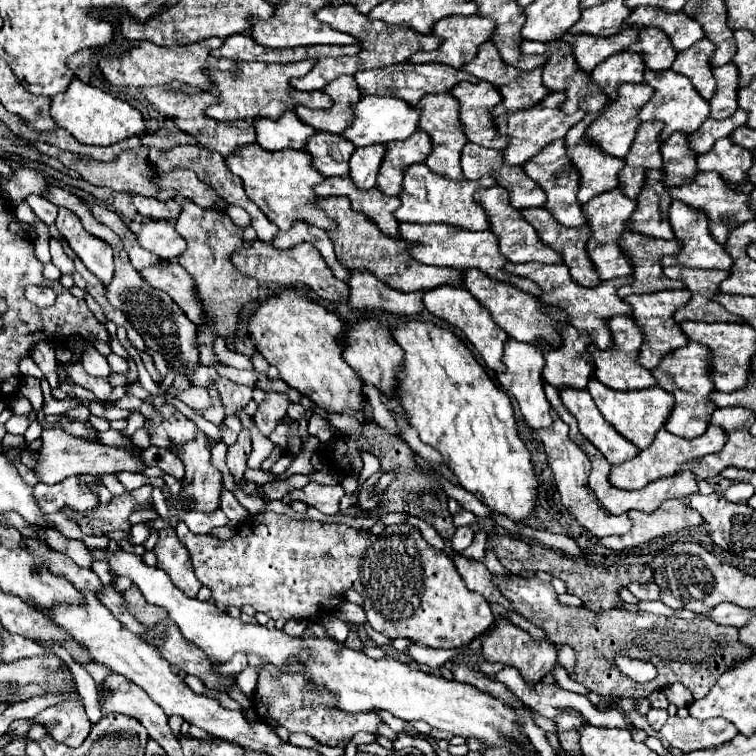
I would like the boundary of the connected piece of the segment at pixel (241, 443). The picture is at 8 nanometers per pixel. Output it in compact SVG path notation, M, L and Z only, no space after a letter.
M241 429L237 441L227 447L227 467L233 475L234 483L239 484L245 480L245 470L247 469L247 457L251 453L251 431L249 429Z

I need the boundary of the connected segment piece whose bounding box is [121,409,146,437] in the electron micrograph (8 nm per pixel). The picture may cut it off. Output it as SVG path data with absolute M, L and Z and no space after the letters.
M133 409L128 419L127 427L121 433L124 436L131 437L137 429L144 426L145 420L145 417L138 410Z

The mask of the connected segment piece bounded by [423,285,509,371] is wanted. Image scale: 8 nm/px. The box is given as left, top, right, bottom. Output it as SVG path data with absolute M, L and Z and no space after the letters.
M439 285L435 289L429 289L429 293L423 295L423 303L431 315L461 329L465 333L465 337L469 339L469 343L483 357L483 361L489 369L493 369L493 371L505 369L505 365L501 363L501 357L503 357L503 345L509 337L505 337L505 331L497 329L497 325L493 325L493 321L489 321L489 315L485 313L485 309L481 309L481 305L477 305L477 301L473 301L473 297L469 297L469 293L465 293L465 289L461 289L457 285Z

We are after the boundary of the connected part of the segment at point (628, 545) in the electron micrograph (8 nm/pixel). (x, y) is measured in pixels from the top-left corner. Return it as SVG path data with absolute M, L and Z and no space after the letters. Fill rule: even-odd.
M669 499L661 505L661 509L653 511L653 513L631 511L629 517L633 523L633 529L629 533L619 535L619 537L601 539L601 543L607 549L613 549L613 551L633 549L641 543L653 541L657 537L665 537L667 529L669 529L669 533L675 533L679 529L687 529L687 527L695 527L695 525L703 523L703 517L695 509L685 505L681 499Z

